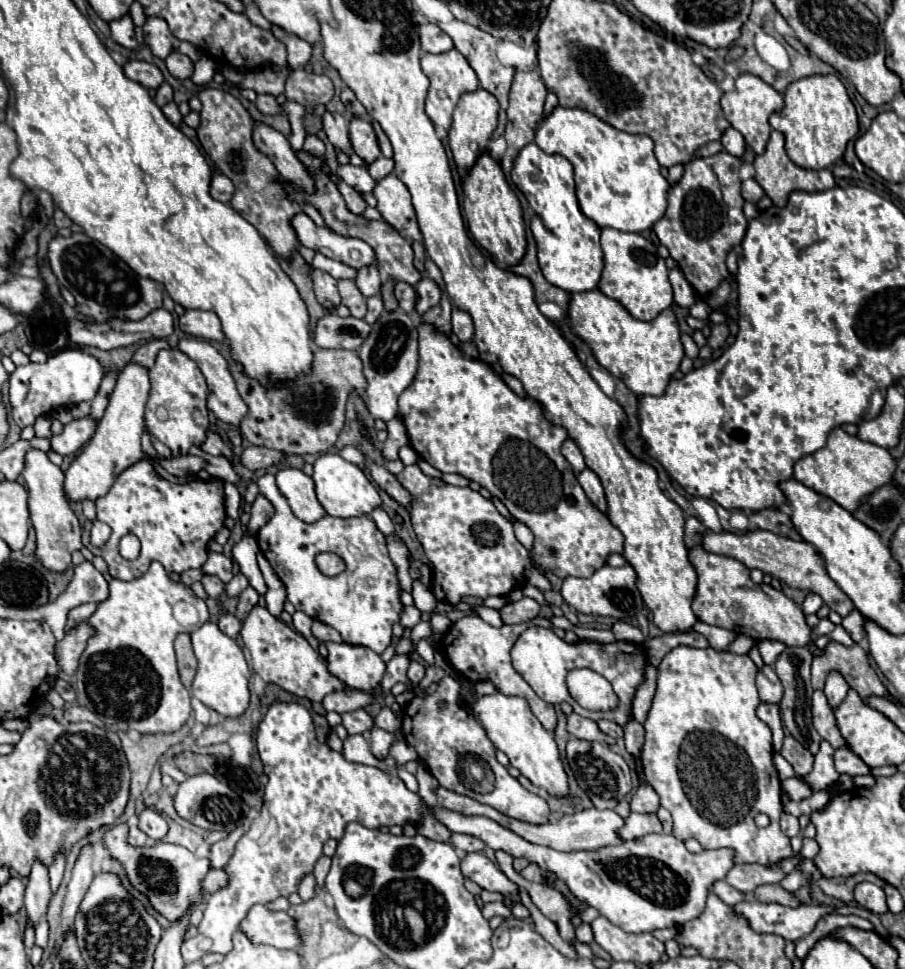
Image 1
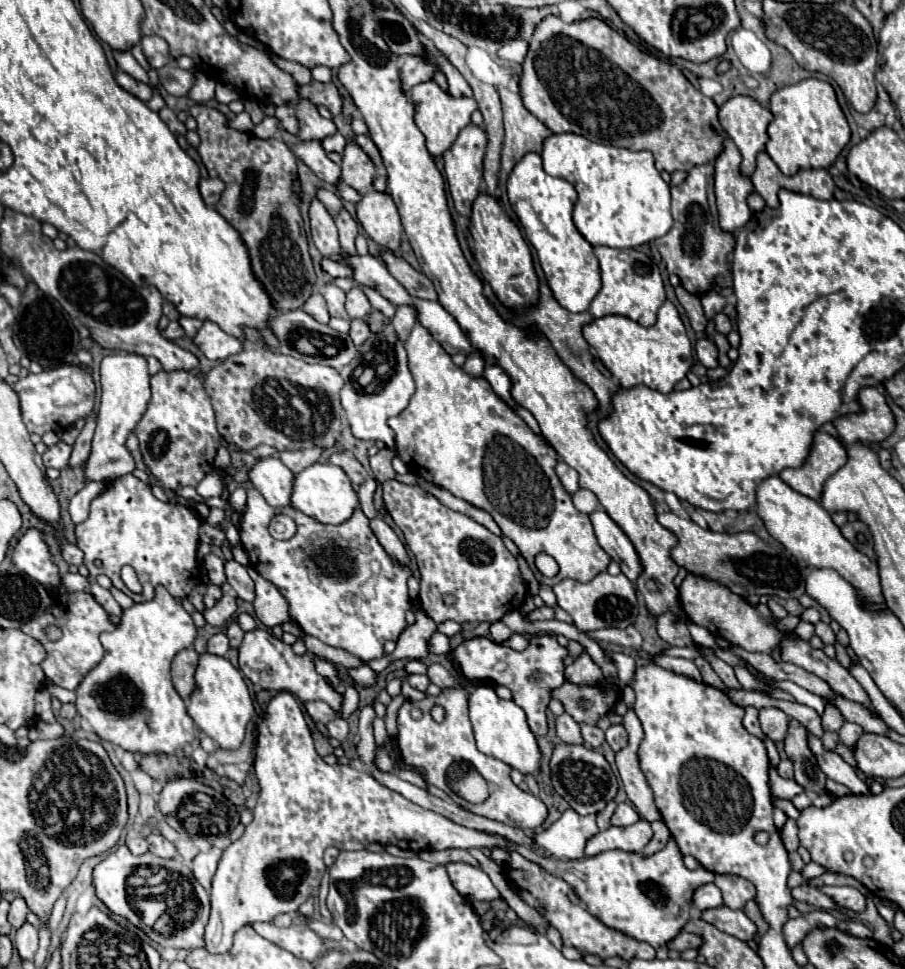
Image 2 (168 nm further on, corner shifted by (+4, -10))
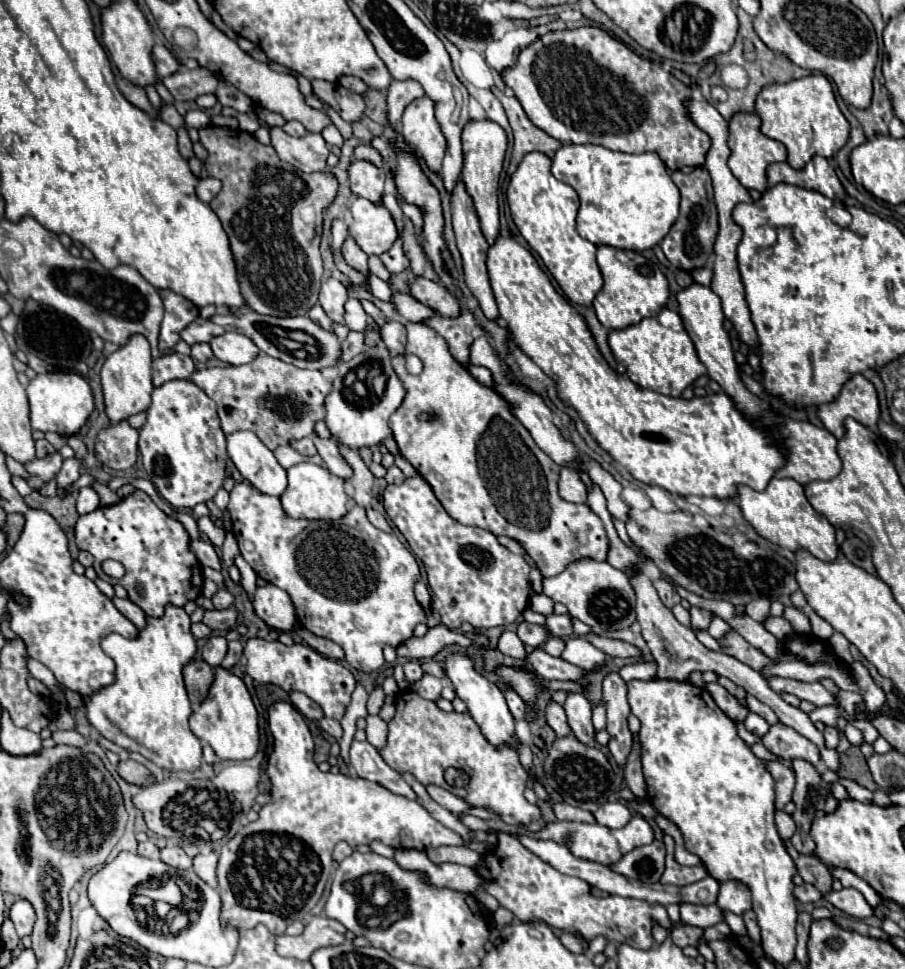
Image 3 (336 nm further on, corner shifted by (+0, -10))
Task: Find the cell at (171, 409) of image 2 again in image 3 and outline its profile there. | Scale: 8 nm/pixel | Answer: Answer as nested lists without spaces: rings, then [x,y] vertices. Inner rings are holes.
[[[175,379],[171,383],[165,383],[163,387],[153,389],[153,401],[147,409],[147,421],[139,433],[139,451],[143,455],[143,465],[147,475],[151,477],[151,483],[157,487],[159,495],[179,511],[187,511],[197,503],[211,501],[223,487],[227,465],[225,433],[221,431],[215,403],[191,381]]]

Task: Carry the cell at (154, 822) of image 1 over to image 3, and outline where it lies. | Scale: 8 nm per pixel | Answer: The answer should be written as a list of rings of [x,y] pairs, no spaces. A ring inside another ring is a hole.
[[[165,847],[161,849],[161,861],[175,869],[191,869],[193,859],[187,857],[187,853],[181,847]]]

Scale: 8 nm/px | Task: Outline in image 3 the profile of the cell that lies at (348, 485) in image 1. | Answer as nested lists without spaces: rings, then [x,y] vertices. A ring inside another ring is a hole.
[[[297,463],[287,469],[287,489],[283,491],[281,507],[293,519],[323,519],[337,521],[347,513],[347,493],[343,489],[343,479],[331,475],[325,467],[315,463]]]

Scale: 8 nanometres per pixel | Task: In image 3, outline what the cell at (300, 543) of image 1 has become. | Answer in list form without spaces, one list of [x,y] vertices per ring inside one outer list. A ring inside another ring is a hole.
[[[243,481],[233,487],[227,511],[231,515],[231,525],[233,525],[231,531],[239,543],[239,551],[243,559],[255,569],[255,573],[261,579],[285,589],[295,605],[299,625],[319,637],[327,637],[337,645],[341,645],[345,651],[345,661],[357,671],[367,671],[367,673],[377,671],[385,663],[383,647],[401,645],[413,635],[415,625],[425,623],[423,607],[417,603],[413,593],[415,579],[419,579],[419,565],[415,557],[393,533],[375,529],[369,523],[363,507],[353,505],[347,511],[347,515],[341,517],[339,521],[319,521],[319,537],[307,537],[307,535],[301,537],[305,529],[313,531],[313,527],[309,527],[311,521],[291,519],[283,515],[283,507],[277,497],[265,495],[255,487],[251,487],[251,483]]]

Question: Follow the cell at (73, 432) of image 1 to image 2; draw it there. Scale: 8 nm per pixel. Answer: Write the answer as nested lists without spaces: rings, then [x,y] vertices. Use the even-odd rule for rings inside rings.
[[[59,441],[57,445],[49,447],[49,449],[43,453],[43,463],[45,463],[45,467],[55,467],[55,469],[59,469],[59,471],[67,469],[67,467],[69,467],[71,451],[73,451],[73,445],[69,445],[69,443],[65,443],[65,441]]]

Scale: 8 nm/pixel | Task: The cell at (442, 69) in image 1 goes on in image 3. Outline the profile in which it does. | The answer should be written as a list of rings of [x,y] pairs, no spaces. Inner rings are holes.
[[[415,99],[407,105],[401,119],[401,135],[423,157],[433,173],[441,171],[445,139],[435,119],[431,99]]]

